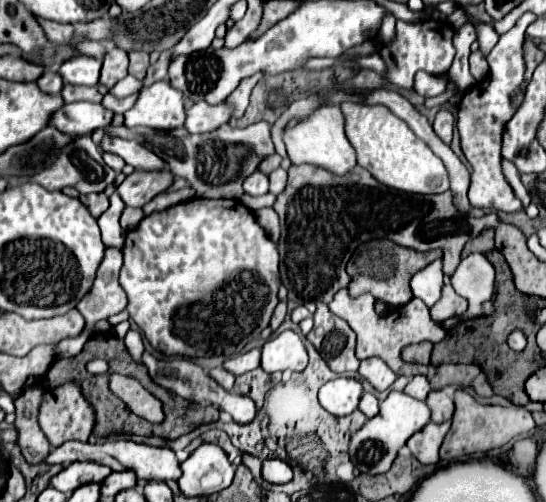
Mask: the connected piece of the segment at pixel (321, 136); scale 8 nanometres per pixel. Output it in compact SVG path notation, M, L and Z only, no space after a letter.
M324 106L322 110L316 110L314 114L310 114L306 122L300 122L298 126L284 130L284 142L292 164L320 166L336 176L348 174L358 164L356 150L354 146L350 146L350 140L344 130L344 114L340 106Z

